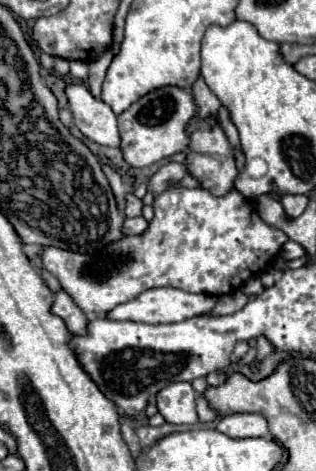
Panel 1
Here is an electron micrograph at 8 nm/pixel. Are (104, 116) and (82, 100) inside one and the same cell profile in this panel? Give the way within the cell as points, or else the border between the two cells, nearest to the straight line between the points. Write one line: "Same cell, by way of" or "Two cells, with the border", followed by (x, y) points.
Same cell, by way of (95, 107)

